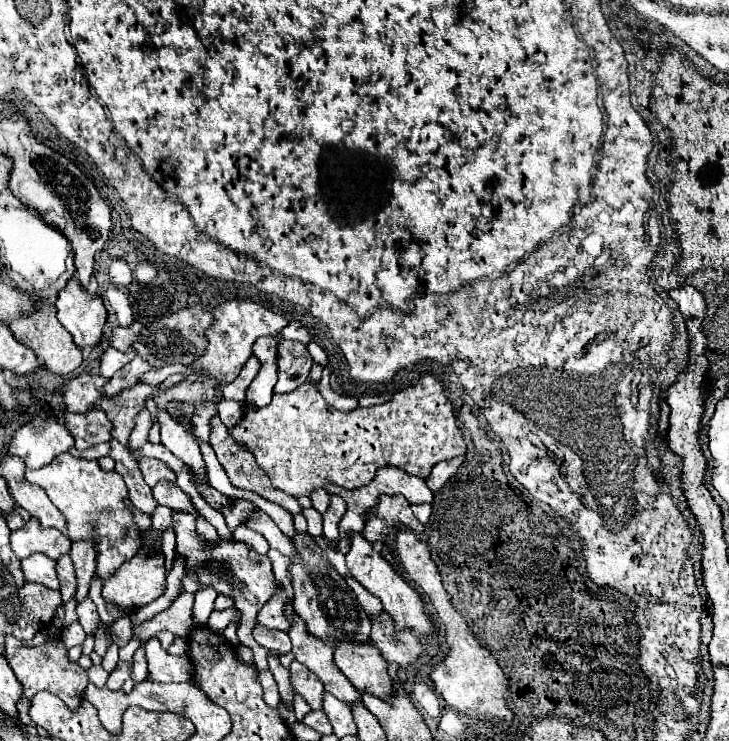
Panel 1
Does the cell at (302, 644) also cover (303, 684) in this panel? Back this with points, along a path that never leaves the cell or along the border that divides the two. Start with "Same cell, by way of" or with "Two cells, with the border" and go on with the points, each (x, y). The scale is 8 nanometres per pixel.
Two cells, with the border (295, 659), (320, 678), (322, 684), (324, 684), (325, 692)

